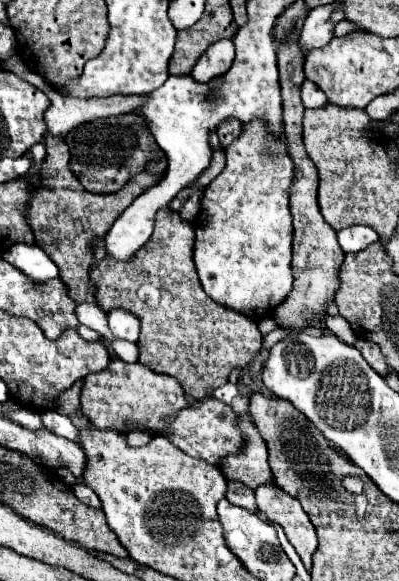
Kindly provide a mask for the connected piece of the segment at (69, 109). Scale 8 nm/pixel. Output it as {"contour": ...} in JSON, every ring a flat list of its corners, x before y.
{"contour":[[41,76,33,80,35,86,39,86,51,100,51,106,45,112,45,124,47,124,47,134,51,134,53,138,63,138,67,132,71,132,73,128,77,128,83,122,91,122,97,118,107,118,107,116,119,116,119,114,127,114,133,112,137,108,141,108,141,104,145,102,145,96,109,96,109,98,71,98,71,96,61,96,57,90,53,90]]}

